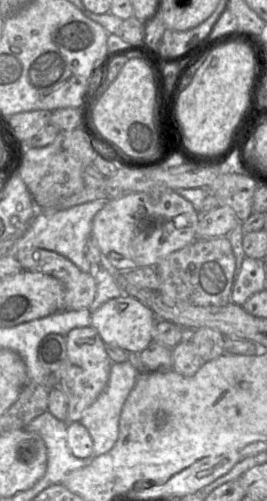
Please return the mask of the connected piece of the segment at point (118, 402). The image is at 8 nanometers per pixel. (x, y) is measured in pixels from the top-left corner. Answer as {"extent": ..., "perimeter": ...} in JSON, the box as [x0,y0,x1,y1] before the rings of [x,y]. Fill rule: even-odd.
{"extent":[80,360,138,457],"perimeter":[[[128,360],[122,363],[112,363],[107,386],[95,402],[83,412],[80,423],[88,430],[93,440],[92,457],[107,453],[115,445],[119,434],[121,410],[135,385],[137,376],[138,369]]]}

